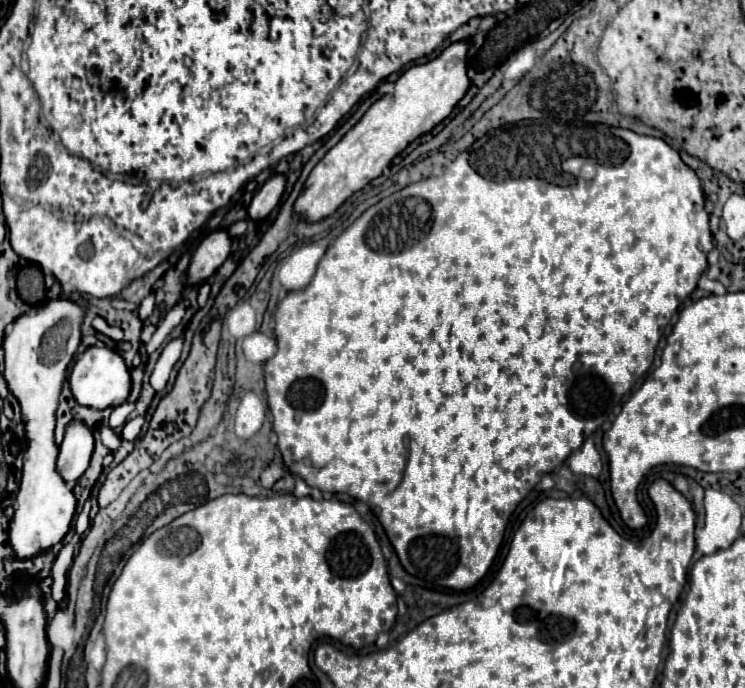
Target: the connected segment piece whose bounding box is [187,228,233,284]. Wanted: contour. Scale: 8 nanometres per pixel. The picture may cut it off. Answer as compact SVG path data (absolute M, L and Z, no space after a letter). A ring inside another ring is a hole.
M227 228L213 230L205 240L199 244L187 272L187 282L191 284L201 284L205 282L231 254L233 248L233 238Z

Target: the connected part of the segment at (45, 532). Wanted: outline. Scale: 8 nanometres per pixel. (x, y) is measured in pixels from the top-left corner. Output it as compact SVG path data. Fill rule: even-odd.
M45 298L41 304L31 306L29 312L19 314L5 334L5 380L9 392L21 406L25 430L23 476L13 504L15 516L9 526L9 542L17 558L31 558L61 542L75 516L77 500L73 496L73 486L65 484L63 476L57 472L59 446L53 430L67 366L81 344L83 320L85 306L67 298Z

